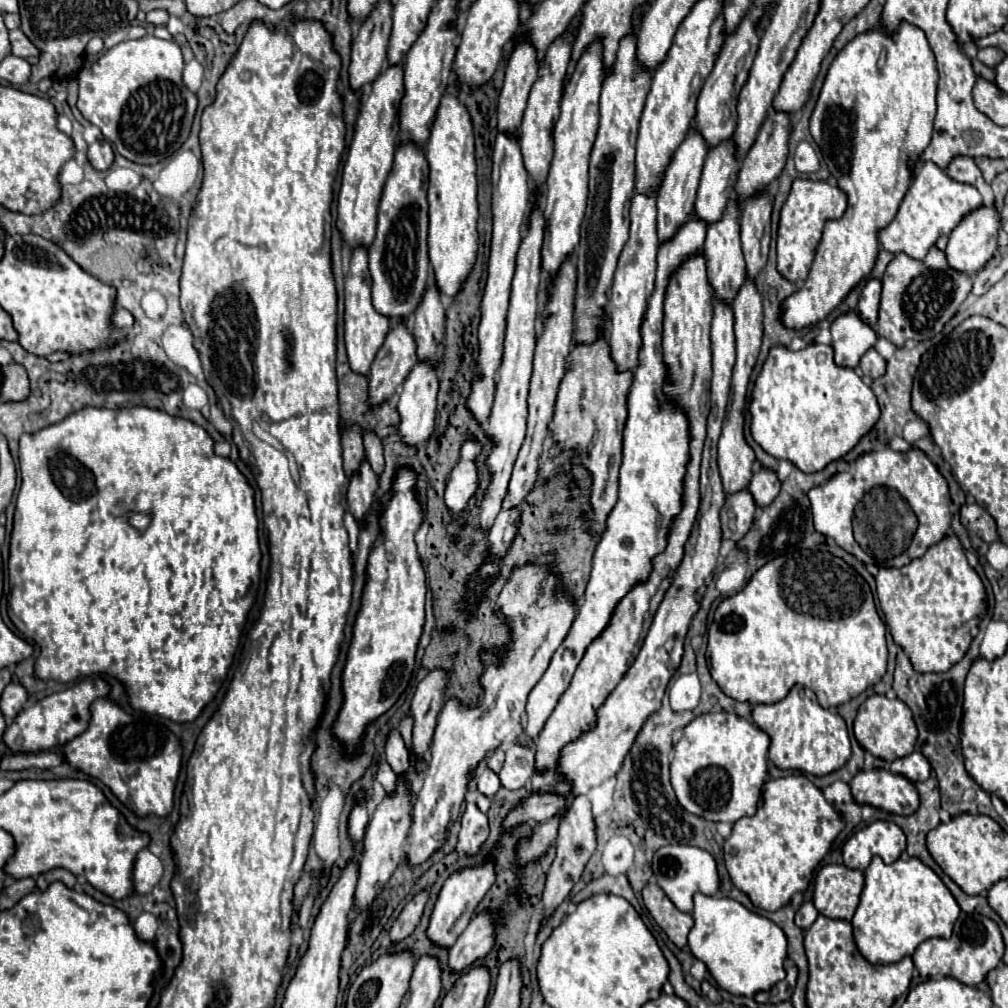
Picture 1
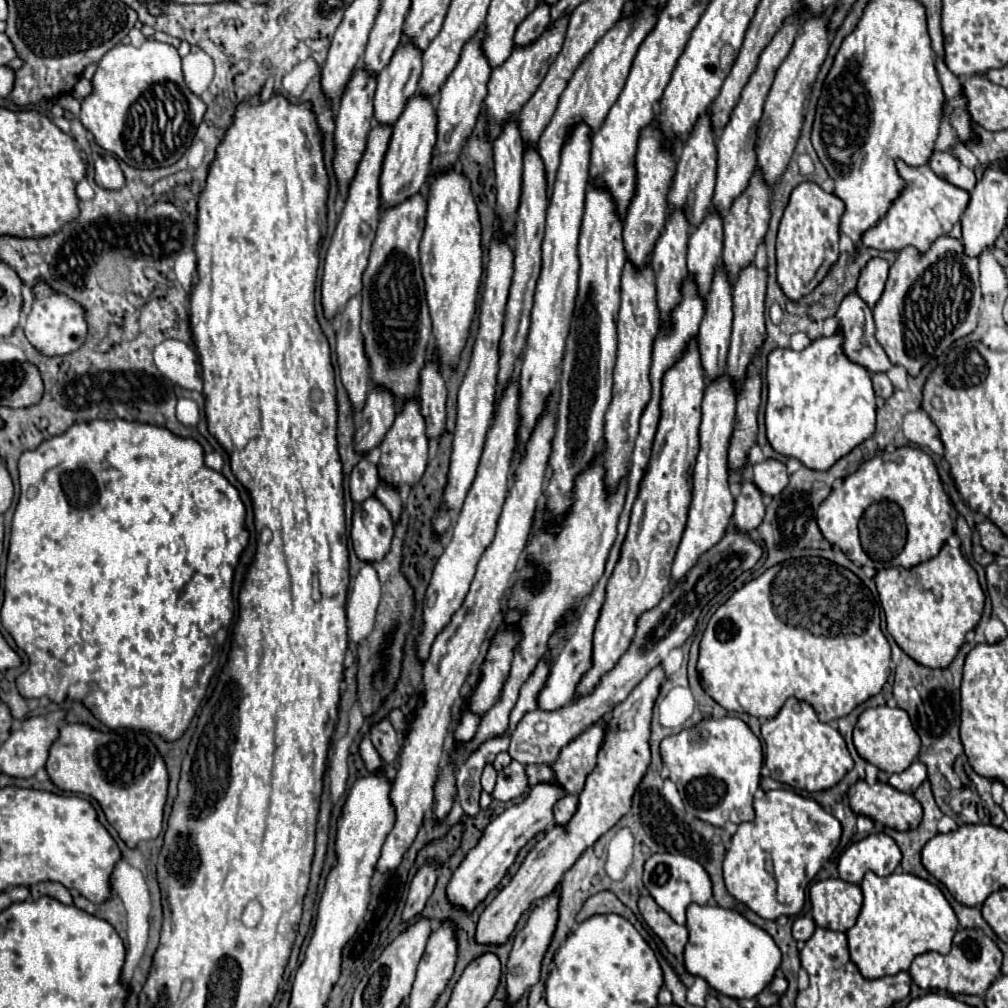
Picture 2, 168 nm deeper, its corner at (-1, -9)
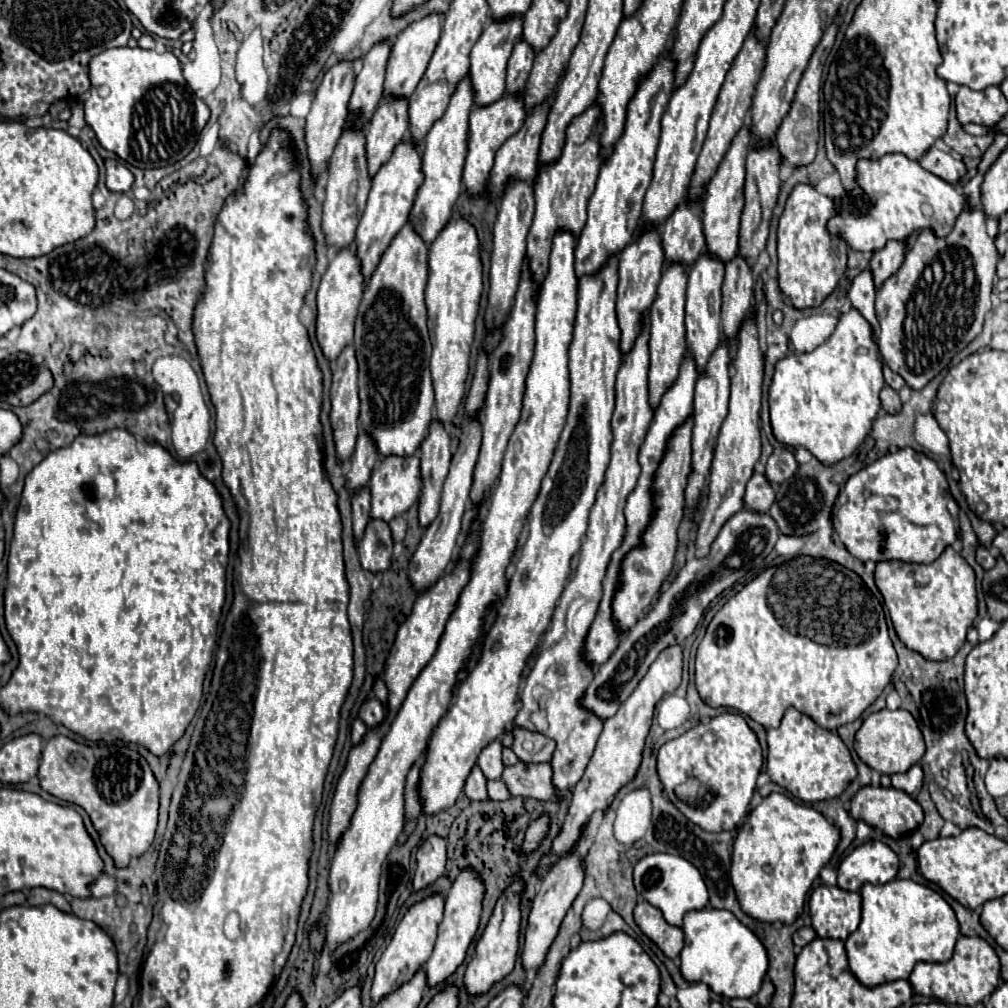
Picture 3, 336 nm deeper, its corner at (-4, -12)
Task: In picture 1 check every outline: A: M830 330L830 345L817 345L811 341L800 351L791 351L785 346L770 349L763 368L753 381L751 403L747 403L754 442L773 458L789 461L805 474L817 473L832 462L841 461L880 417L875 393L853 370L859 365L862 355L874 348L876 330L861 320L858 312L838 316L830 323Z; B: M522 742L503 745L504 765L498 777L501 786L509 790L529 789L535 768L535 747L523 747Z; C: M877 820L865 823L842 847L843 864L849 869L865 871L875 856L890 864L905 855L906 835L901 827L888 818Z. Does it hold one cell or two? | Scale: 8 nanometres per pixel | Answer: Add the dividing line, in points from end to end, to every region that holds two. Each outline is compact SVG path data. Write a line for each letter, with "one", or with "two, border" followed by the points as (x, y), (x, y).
A: two, border (830, 345), (834, 361), (839, 366), (852, 368)
B: one
C: one

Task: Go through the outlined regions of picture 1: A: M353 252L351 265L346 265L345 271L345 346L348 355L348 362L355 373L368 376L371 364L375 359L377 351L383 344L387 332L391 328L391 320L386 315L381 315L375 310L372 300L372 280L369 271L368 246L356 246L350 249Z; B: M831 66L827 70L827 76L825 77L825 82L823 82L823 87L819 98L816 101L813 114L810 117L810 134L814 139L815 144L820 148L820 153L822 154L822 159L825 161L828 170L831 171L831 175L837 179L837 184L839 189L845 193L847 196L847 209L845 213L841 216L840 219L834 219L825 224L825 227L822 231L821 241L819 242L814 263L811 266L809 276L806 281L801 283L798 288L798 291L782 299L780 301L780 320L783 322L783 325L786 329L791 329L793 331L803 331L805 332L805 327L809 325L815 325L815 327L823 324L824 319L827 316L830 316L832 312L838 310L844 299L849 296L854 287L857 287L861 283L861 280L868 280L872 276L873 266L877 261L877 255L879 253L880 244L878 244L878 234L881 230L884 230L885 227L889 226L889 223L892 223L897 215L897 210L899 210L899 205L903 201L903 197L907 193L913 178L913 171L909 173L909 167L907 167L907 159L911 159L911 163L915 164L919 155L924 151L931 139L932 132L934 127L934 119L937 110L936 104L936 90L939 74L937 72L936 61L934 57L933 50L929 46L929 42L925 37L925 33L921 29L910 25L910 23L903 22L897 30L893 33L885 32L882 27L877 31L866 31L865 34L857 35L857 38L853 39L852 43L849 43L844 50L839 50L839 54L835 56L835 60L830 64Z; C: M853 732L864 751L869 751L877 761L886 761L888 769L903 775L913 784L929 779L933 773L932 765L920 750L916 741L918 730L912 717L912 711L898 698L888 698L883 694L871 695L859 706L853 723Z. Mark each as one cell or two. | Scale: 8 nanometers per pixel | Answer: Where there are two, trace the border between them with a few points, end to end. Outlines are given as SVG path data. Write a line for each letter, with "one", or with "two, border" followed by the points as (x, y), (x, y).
A: one
B: one
C: two, border (916, 750), (895, 758), (887, 765)

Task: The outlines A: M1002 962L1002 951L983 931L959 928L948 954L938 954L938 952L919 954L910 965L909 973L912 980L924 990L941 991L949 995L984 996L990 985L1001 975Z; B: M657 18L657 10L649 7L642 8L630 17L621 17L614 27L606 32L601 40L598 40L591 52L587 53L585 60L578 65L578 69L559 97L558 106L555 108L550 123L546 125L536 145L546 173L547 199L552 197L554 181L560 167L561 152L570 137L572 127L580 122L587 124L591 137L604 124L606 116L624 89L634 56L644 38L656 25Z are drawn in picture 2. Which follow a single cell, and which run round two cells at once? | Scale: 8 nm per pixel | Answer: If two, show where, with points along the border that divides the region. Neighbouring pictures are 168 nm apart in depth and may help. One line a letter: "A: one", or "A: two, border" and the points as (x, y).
A: one
B: one

